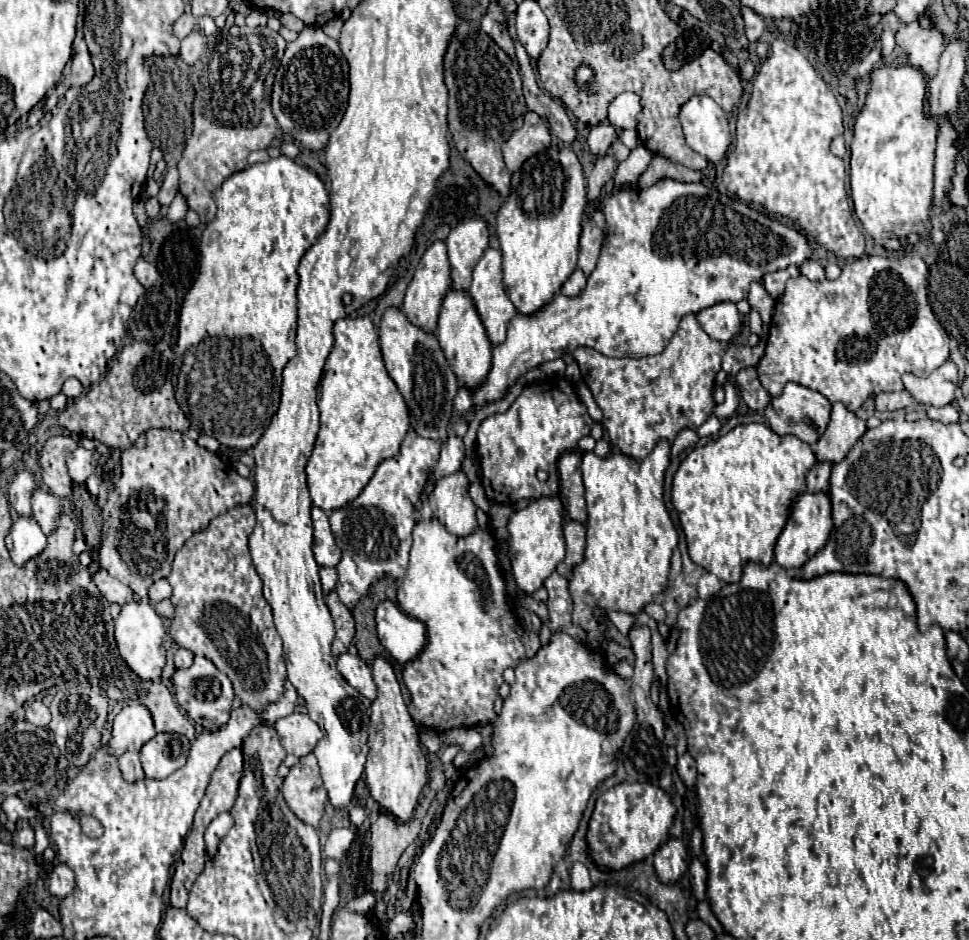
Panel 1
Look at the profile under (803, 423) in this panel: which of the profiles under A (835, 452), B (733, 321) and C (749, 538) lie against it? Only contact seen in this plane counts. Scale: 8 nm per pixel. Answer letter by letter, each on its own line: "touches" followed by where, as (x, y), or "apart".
A: touches (826, 425)
B: apart
C: touches (787, 435)

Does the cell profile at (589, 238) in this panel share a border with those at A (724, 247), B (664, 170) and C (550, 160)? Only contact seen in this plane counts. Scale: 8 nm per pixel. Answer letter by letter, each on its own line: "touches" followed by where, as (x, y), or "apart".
A: touches (598, 257)
B: apart
C: touches (578, 244)

